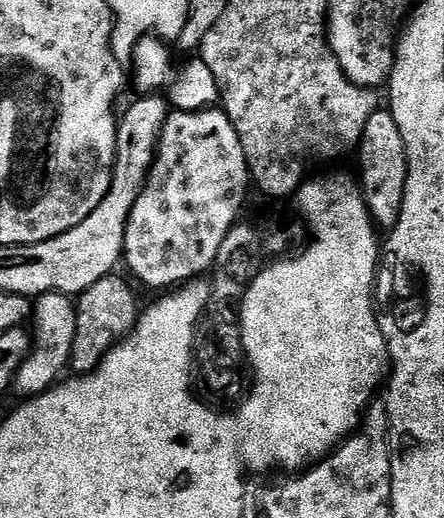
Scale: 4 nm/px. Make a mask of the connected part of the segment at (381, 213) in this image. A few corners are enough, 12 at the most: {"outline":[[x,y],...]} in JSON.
{"outline":[[389,109],[368,116],[356,157],[374,225],[400,220],[410,167]]}

